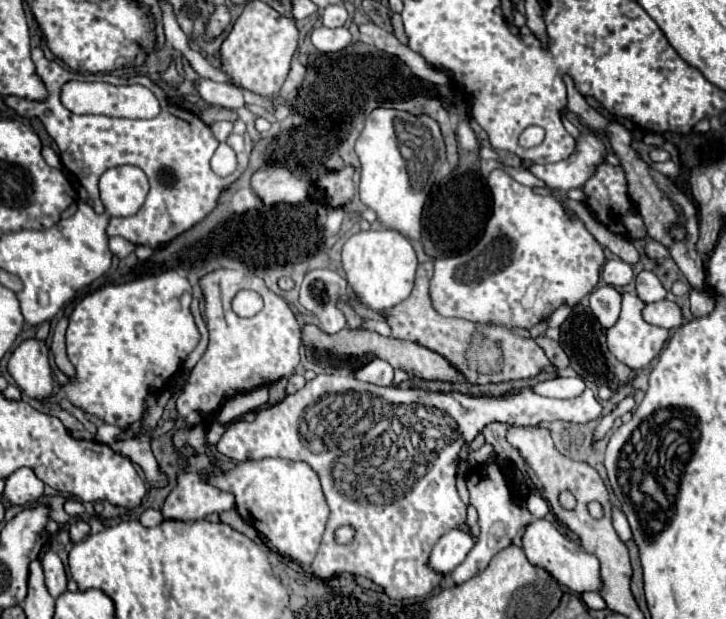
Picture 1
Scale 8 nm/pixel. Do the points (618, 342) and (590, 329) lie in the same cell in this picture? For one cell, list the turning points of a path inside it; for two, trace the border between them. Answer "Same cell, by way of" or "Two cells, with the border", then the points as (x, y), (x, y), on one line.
Two cells, with the border (606, 329), (606, 343), (611, 354), (619, 362), (623, 362), (623, 364), (637, 372)

